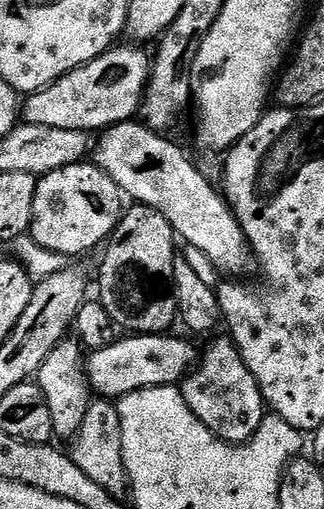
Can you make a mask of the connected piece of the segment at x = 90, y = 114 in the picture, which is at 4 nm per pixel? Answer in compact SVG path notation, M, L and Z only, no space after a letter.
M116 45L105 54L98 55L93 61L73 69L65 77L53 81L53 85L26 96L21 107L22 118L33 125L49 125L49 129L73 129L88 133L99 133L118 123L134 120L140 114L143 105L143 94L147 88L147 79L151 75L152 56L146 55L143 52L146 50L138 46L130 46Z

